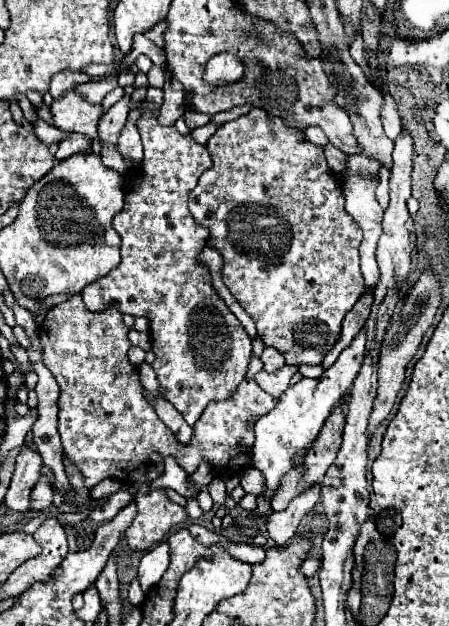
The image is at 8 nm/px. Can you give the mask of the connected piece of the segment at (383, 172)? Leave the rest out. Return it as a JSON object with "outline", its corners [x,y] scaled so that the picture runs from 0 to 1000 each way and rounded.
{"outline":[[[851,264],[846,267],[846,296],[837,299],[837,315],[851,331],[864,327],[864,276],[869,276],[869,270]]]}

